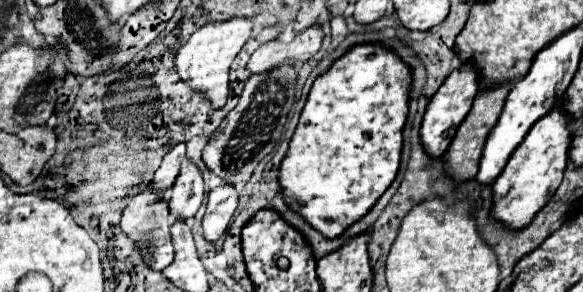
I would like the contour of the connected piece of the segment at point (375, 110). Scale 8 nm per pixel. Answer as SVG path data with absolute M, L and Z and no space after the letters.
M380 42L352 46L344 56L320 74L308 94L288 154L280 164L280 188L292 210L306 218L326 238L340 236L352 222L364 216L396 178L402 156L402 128L408 118L412 88L410 66Z

